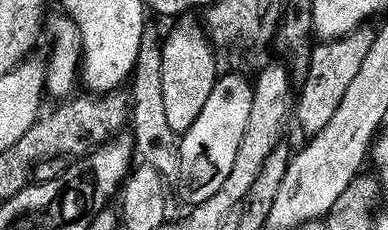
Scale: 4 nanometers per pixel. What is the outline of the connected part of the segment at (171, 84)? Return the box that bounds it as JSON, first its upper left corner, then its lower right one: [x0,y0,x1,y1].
[162,19,218,135]

